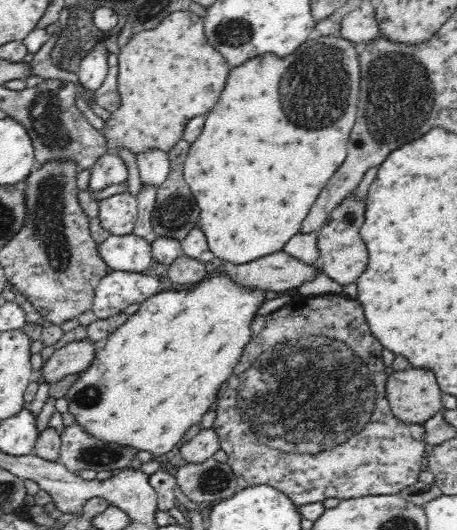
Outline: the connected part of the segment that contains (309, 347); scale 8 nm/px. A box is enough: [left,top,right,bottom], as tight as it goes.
[213,294,425,506]

